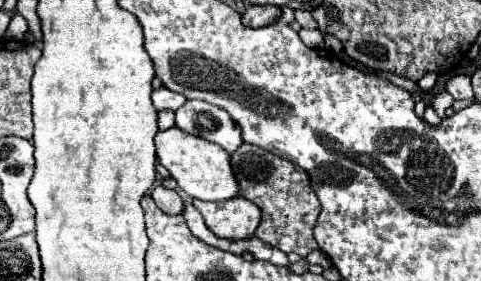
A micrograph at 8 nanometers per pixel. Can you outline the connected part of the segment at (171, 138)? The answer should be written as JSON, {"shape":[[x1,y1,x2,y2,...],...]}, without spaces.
{"shape":[[175,126,165,132,157,132,155,146,157,146,159,162,171,172,171,176,177,180,179,188,185,190,191,198,229,200,229,198,239,196,239,184,235,180,229,154,221,146,195,138,191,134,185,134]]}

